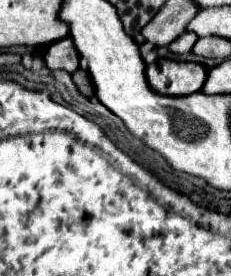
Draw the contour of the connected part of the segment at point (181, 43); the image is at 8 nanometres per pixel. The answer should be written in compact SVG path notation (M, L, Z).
M184 32L182 36L178 36L178 38L168 46L168 50L170 50L172 54L186 54L186 52L192 50L192 46L194 46L196 40L198 40L198 36L194 36L192 32Z

